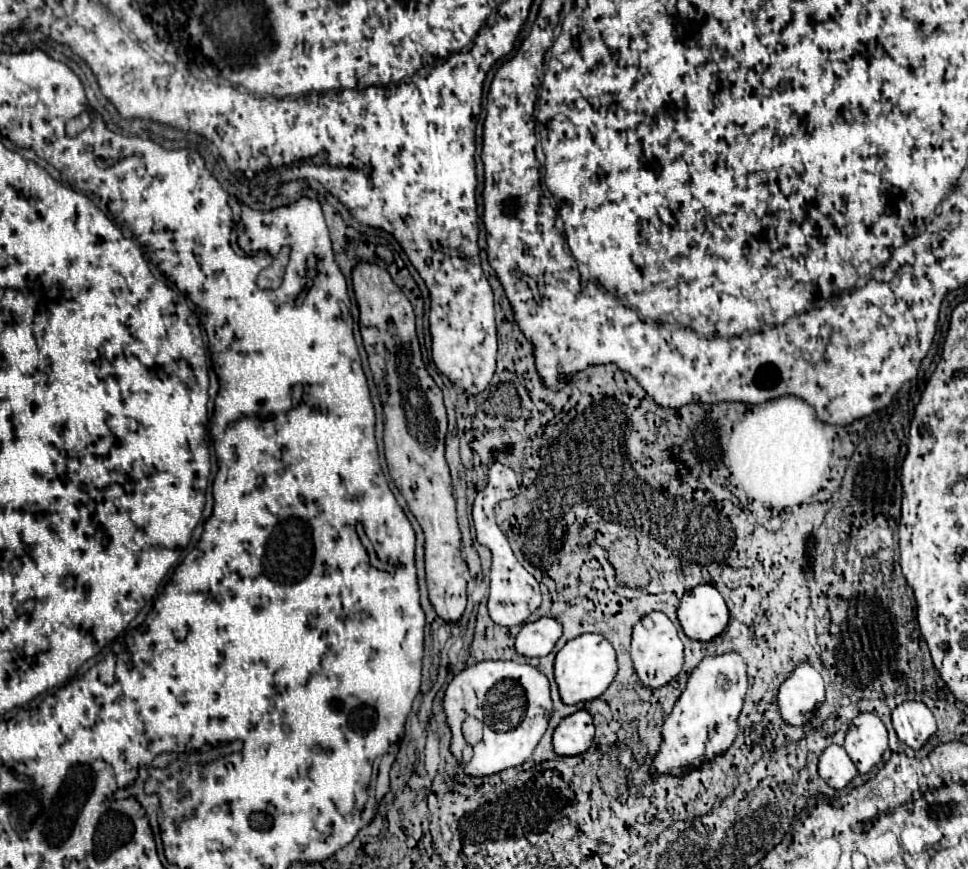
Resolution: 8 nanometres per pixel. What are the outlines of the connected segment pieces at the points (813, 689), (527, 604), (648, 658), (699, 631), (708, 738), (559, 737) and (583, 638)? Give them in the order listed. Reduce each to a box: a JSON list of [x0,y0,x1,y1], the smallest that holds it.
[[779,662,825,724],[473,490,541,627],[631,612,683,688],[677,584,729,642],[649,654,747,776],[553,710,593,756],[555,634,617,704]]

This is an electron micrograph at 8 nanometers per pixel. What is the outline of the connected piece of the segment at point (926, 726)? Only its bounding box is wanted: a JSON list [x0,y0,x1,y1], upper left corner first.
[893,702,935,750]

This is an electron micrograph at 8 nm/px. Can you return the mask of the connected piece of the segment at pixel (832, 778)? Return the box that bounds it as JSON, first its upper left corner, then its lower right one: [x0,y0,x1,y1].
[819,744,857,790]

